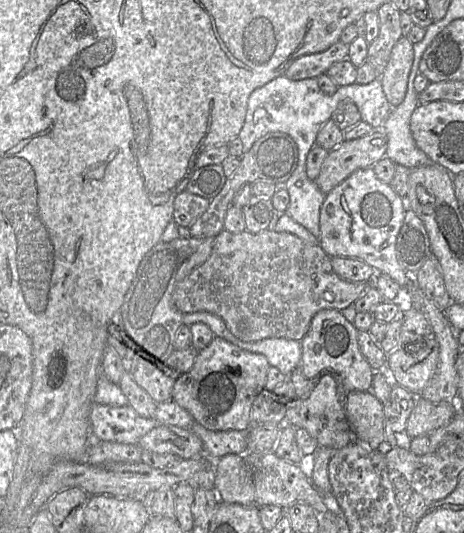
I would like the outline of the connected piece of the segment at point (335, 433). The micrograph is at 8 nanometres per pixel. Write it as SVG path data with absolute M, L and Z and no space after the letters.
M325 372L320 375L317 384L307 397L296 398L285 403L286 414L283 425L304 429L316 439L319 446L330 447L337 451L350 444L354 439L346 415L345 401L341 399L332 373L334 372Z

